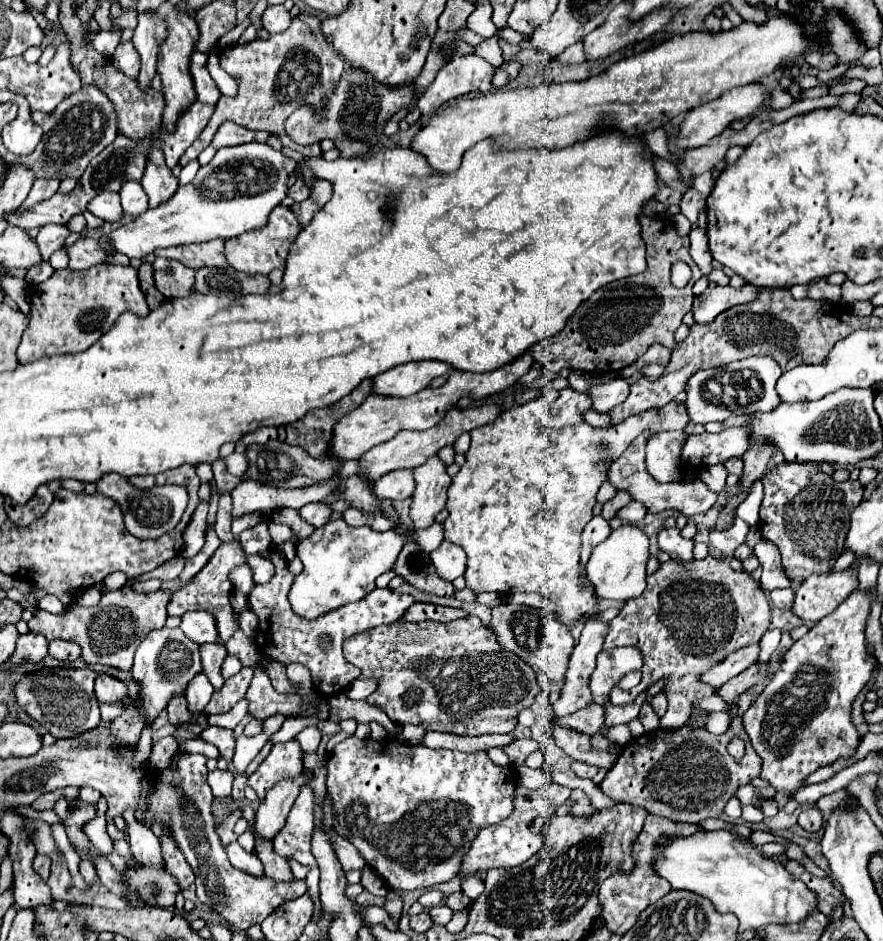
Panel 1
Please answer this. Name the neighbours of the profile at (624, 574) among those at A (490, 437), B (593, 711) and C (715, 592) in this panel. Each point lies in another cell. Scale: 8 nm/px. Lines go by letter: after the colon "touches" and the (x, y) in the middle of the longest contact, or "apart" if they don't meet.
A: touches (592, 585)
B: apart
C: touches (640, 594)

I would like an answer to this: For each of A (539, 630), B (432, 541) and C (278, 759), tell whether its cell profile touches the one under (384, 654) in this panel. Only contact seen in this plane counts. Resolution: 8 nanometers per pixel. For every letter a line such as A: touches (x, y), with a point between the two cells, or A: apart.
A: touches (509, 649)
B: apart
C: apart

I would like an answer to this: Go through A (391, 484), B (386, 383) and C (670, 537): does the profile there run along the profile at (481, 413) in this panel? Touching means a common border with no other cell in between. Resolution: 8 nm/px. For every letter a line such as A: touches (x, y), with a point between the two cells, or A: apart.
A: touches (389, 473)
B: apart
C: apart

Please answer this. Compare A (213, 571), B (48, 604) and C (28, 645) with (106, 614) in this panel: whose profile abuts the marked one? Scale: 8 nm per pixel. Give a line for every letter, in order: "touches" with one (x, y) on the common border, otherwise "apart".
A: touches (168, 604)
B: touches (50, 612)
C: touches (41, 634)

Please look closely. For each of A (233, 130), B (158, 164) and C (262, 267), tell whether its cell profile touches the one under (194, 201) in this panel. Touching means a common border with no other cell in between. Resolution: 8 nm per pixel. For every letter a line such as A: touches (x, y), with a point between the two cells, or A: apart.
A: touches (242, 143)
B: touches (165, 199)
C: touches (257, 229)

